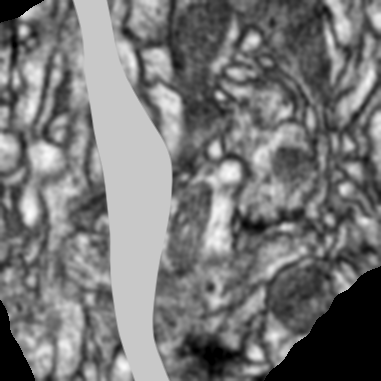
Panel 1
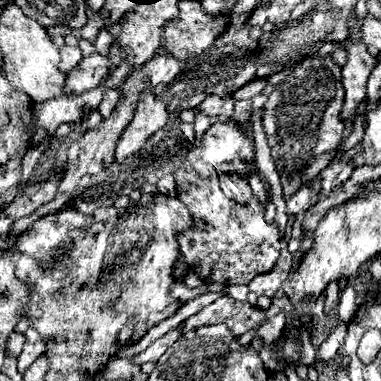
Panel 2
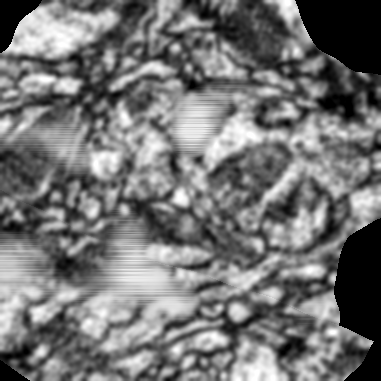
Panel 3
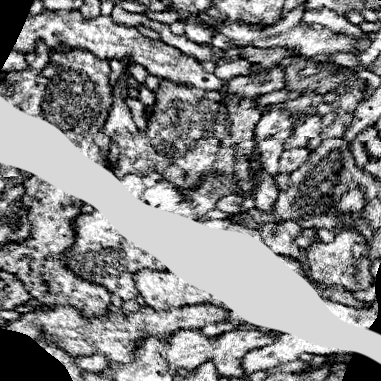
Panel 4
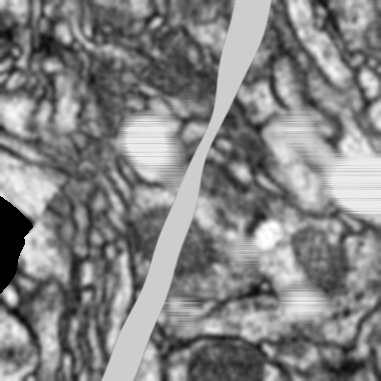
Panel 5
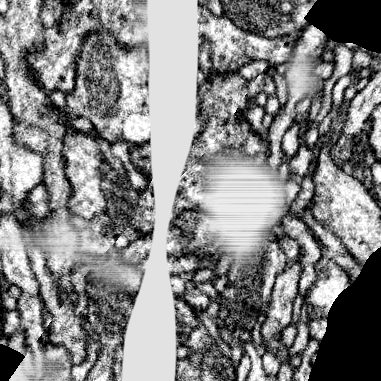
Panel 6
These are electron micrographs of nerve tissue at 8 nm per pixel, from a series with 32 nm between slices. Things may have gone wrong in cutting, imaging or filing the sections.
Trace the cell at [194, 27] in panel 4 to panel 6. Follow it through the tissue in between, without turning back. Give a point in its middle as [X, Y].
[301, 163]

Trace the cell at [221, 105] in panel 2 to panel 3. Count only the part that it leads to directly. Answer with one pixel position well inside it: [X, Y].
[91, 206]

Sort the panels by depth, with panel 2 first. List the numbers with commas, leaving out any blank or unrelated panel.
2, 3, 1, 6, 5, 4

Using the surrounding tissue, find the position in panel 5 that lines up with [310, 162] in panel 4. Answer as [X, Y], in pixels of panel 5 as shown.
[156, 92]

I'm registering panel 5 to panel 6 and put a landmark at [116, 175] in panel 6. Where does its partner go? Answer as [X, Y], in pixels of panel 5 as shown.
[266, 175]

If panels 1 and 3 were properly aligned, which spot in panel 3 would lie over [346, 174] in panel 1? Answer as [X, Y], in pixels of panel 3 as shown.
[119, 53]

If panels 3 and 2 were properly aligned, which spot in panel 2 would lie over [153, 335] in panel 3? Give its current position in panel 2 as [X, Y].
[134, 20]

